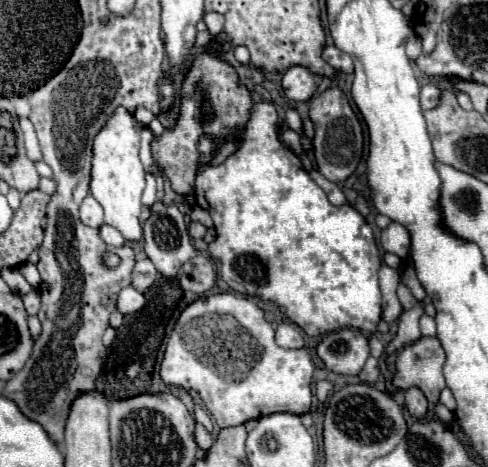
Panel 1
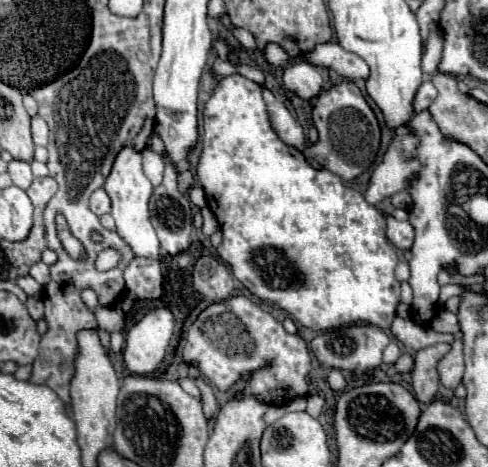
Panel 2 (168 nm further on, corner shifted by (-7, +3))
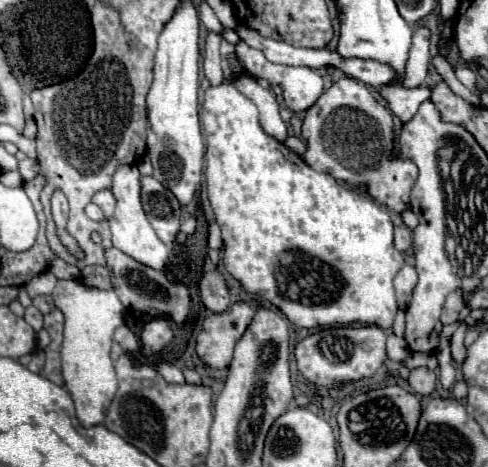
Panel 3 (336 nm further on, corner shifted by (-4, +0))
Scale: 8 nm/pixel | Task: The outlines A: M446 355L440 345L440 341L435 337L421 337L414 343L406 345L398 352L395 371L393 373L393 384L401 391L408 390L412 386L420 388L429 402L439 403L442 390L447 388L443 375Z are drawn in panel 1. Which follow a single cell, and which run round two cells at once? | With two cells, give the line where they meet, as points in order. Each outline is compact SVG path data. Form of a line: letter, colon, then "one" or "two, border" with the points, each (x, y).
A: one

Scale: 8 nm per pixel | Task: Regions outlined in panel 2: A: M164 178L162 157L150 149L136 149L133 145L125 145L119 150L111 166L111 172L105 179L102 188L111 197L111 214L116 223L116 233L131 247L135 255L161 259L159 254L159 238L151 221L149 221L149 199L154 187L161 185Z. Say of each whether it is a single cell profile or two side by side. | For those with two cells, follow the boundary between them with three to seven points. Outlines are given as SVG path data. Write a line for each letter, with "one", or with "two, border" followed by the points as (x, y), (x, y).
A: two, border (142, 150), (142, 170), (153, 187)

